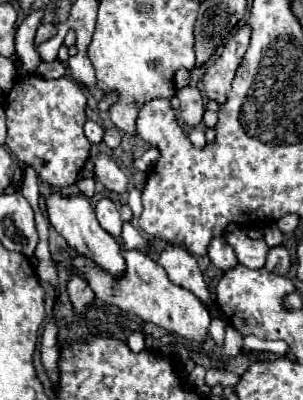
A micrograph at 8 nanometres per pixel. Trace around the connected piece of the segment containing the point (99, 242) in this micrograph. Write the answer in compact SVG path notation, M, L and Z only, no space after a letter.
M54 192L54 194L48 194L44 198L44 202L46 202L46 212L48 212L50 224L62 234L62 238L68 242L68 246L72 246L82 256L90 256L98 266L102 266L104 270L112 272L114 276L124 274L126 264L124 264L124 258L120 256L118 242L114 240L114 236L110 236L98 224L94 208L90 206L90 202L86 198L82 198L82 194L78 194L78 196L62 196L62 194Z

